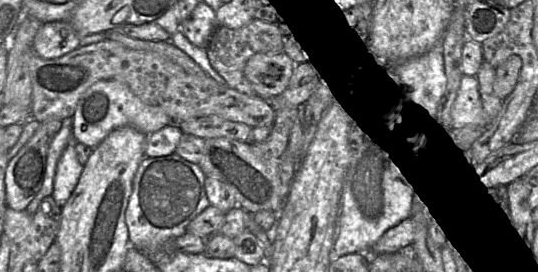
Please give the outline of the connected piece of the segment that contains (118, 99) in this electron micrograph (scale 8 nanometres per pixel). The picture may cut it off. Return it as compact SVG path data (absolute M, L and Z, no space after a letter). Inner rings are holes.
M100 80L91 85L81 96L72 119L72 135L77 143L93 149L115 129L131 126L149 135L173 122L160 107L143 103L125 84L116 80Z

